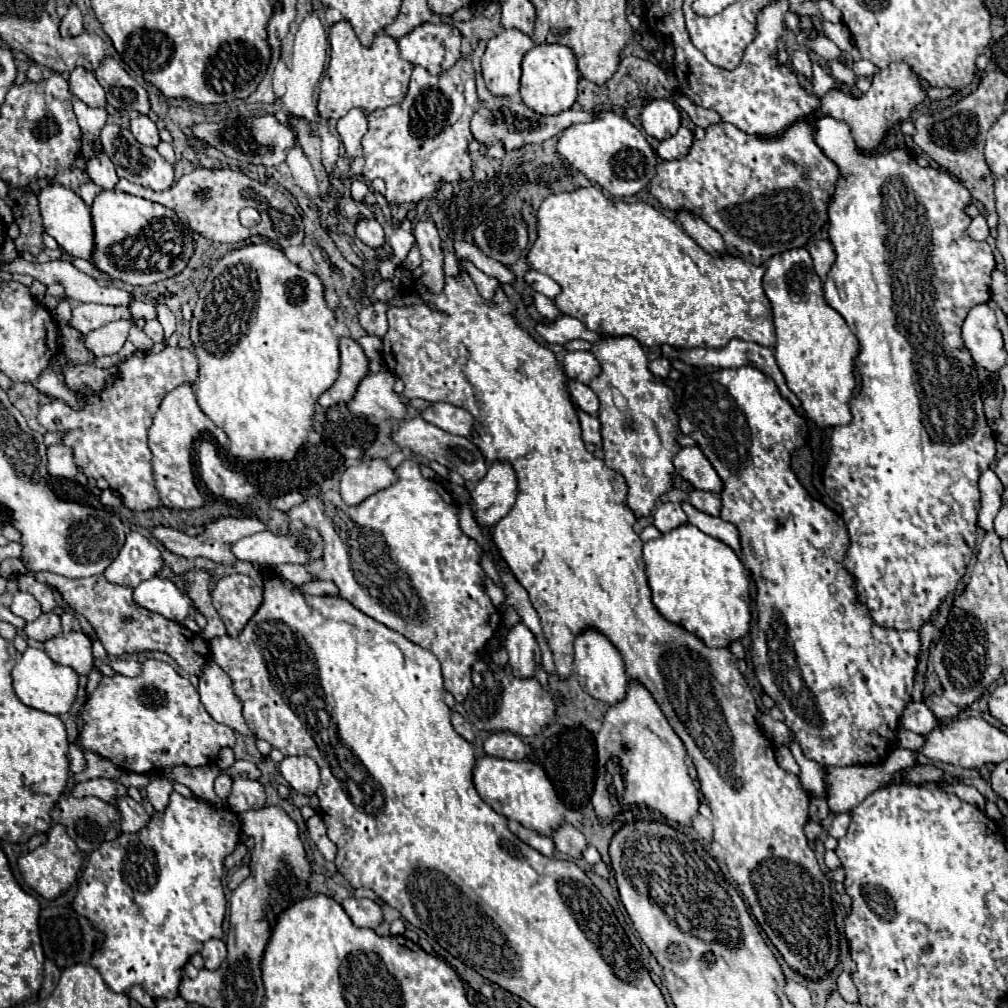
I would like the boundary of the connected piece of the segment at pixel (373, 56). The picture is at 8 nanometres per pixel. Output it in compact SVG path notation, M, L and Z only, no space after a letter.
M346 20L330 26L330 64L320 82L318 112L326 120L340 120L350 108L362 108L364 112L374 112L378 108L388 108L400 104L408 92L408 80L412 74L412 64L402 60L398 44L386 32L378 32L370 46L362 46L356 38L352 26Z

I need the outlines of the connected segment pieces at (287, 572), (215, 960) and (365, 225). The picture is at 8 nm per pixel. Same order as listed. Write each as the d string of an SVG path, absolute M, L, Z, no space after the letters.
M278 564L278 566L270 566L272 570L276 570L284 580L292 582L292 584L306 584L306 582L312 582L312 574L306 572L304 566L300 564Z
M208 940L202 950L204 966L210 970L220 968L220 964L226 960L226 944L222 940Z
M360 218L354 230L356 230L356 238L370 248L380 248L384 244L384 230L380 222L374 218Z

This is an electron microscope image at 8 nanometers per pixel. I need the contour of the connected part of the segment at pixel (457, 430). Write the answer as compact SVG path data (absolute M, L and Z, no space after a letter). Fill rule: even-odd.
M436 402L424 408L422 418L444 431L464 437L469 437L474 425L474 418L466 410L444 402Z

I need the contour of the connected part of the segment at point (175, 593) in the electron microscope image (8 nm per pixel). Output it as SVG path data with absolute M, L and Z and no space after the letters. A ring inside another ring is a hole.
M160 576L144 580L140 586L136 586L134 602L174 622L182 622L194 610L194 604L188 594L172 580Z

